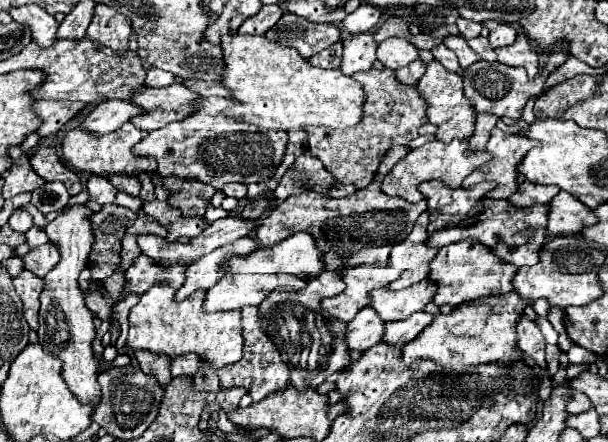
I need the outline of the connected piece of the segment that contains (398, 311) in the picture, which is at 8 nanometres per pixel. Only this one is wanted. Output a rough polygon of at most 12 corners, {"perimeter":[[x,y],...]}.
{"perimeter":[[427,279],[401,289],[375,289],[371,307],[383,321],[421,311],[435,295]]}

